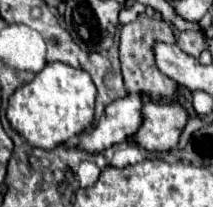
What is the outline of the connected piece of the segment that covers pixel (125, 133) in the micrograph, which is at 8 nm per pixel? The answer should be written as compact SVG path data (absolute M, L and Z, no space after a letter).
M132 93L128 97L112 101L106 107L100 123L90 131L78 135L76 147L84 149L86 153L102 153L116 143L128 141L142 123L140 111L142 111L140 93Z

